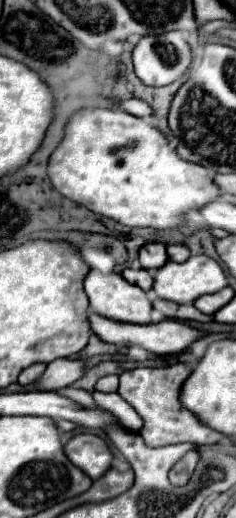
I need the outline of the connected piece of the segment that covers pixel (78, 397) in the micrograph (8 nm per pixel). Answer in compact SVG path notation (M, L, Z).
M60 388L58 394L64 396L64 398L74 400L82 408L88 408L88 410L96 410L98 408L98 404L94 402L94 398L92 398L92 394L88 390L80 390L80 388Z

